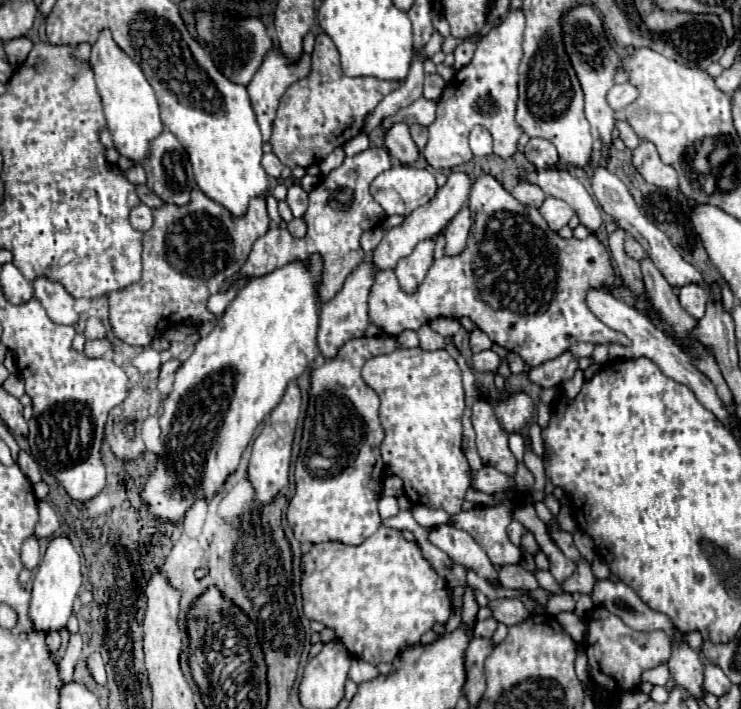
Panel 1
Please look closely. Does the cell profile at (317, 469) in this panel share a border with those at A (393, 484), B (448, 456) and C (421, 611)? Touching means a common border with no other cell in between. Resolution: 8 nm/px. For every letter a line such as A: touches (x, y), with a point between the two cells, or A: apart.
A: touches (382, 485)
B: touches (379, 402)
C: touches (347, 543)

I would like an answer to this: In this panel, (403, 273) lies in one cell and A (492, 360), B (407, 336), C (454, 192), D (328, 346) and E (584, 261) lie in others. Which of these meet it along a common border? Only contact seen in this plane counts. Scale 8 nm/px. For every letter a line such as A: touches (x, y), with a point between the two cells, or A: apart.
A: apart
B: apart
C: touches (412, 251)
D: apart
E: touches (418, 287)

